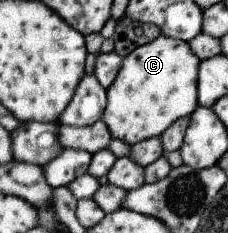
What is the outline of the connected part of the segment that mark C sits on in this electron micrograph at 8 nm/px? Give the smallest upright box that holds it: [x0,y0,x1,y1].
[101,34,200,146]

